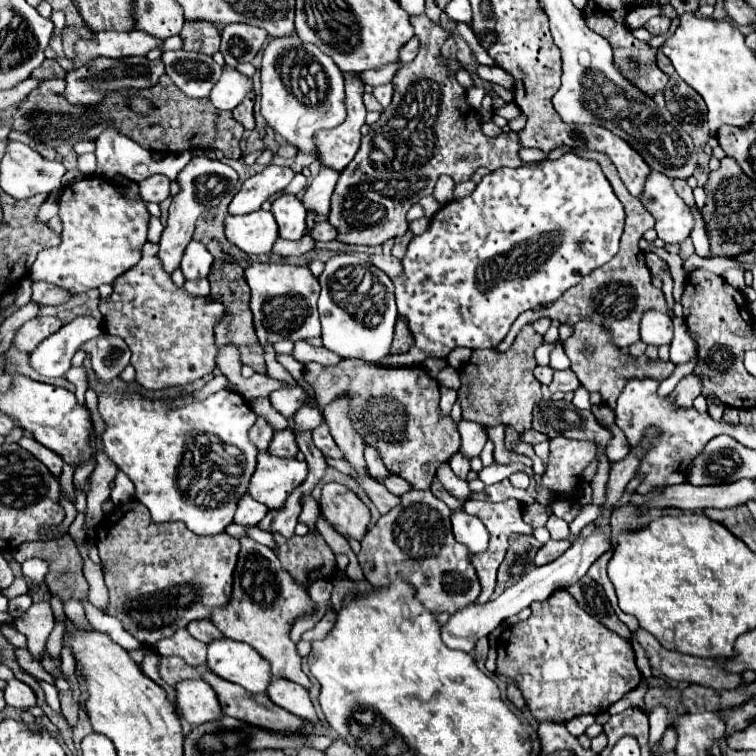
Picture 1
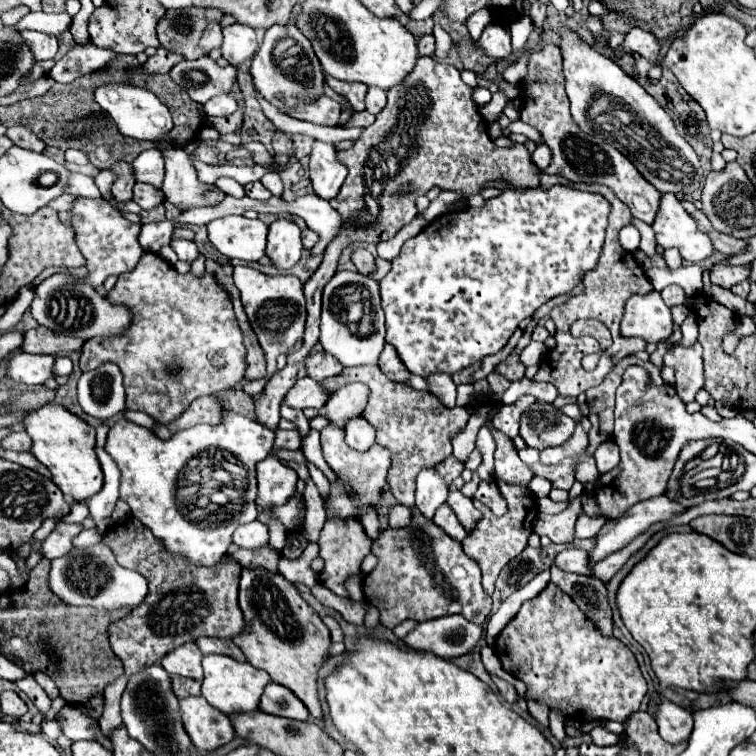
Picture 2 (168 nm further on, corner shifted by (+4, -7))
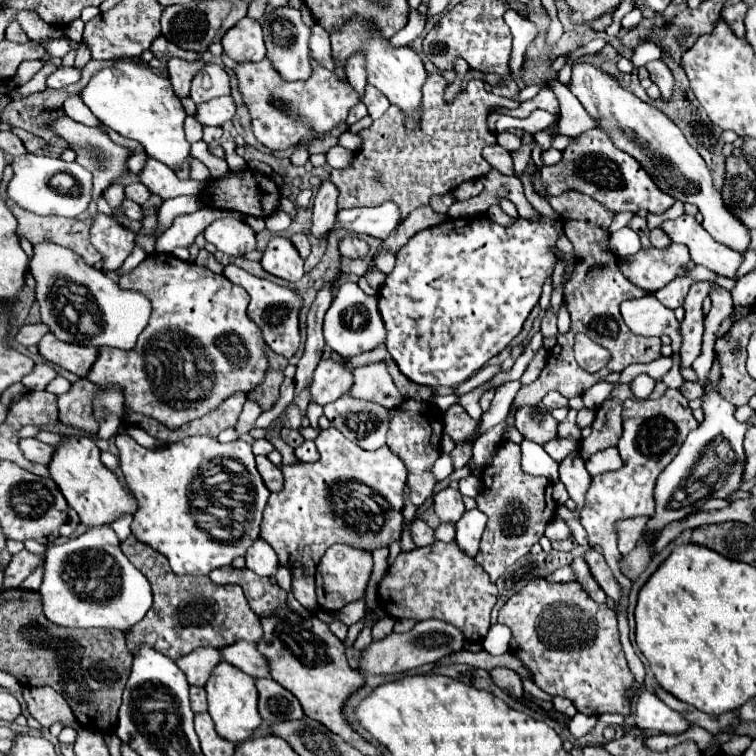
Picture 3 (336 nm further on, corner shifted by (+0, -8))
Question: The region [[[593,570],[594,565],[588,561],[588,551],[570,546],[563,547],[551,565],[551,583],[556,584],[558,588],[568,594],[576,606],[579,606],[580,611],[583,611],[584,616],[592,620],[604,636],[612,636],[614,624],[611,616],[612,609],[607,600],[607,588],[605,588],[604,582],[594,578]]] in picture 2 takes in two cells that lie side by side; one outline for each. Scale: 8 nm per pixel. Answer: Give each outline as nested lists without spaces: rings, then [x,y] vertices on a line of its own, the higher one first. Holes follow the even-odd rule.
[[[563,547],[555,557],[554,564],[566,572],[594,577],[594,565],[588,561],[588,551],[573,547]]]
[[[554,562],[550,568],[551,583],[556,584],[592,620],[604,636],[612,636],[613,619],[604,582],[594,577],[566,572]]]

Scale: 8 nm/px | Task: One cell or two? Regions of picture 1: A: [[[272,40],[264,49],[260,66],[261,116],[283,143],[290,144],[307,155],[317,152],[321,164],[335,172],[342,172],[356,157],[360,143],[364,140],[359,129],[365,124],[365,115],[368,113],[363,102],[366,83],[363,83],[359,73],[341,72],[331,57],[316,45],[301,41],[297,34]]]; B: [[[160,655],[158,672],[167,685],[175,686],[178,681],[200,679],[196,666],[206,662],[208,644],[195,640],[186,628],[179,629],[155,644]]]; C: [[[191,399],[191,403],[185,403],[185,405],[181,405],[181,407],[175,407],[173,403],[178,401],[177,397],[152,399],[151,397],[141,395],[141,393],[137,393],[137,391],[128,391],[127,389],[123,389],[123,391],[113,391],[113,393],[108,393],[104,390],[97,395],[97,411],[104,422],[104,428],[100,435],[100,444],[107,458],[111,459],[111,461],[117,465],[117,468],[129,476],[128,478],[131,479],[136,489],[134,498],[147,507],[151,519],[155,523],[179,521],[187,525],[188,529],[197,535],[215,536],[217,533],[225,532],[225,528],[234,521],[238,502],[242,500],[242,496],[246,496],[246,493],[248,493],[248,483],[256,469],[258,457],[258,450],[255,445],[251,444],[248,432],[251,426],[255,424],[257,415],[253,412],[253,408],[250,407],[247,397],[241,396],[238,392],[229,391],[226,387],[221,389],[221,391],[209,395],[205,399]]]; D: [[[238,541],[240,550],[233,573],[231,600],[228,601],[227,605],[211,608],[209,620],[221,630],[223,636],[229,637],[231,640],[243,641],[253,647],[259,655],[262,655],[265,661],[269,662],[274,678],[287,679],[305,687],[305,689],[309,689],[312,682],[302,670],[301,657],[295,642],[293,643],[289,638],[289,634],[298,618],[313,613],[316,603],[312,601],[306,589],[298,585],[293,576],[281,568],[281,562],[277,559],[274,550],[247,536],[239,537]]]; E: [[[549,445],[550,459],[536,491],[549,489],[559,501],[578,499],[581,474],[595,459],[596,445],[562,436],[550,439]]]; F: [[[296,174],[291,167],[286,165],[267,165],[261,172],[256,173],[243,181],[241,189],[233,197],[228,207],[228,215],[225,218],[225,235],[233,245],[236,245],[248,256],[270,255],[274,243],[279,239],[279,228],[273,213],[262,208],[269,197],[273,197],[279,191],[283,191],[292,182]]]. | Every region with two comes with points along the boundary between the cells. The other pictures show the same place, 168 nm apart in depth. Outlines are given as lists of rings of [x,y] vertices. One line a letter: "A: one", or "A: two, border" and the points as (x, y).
A: two, border (343, 72), (345, 117), (339, 124), (319, 130), (315, 134), (316, 151)
B: two, border (160, 656), (179, 656), (195, 667)
C: one
D: one
E: one
F: two, border (261, 208), (246, 214), (228, 215)

